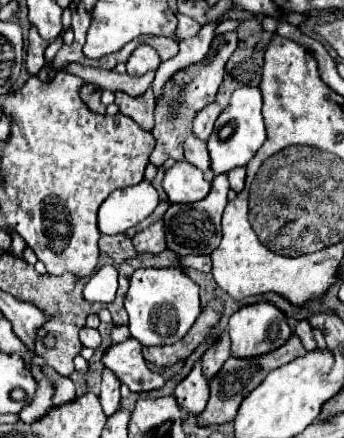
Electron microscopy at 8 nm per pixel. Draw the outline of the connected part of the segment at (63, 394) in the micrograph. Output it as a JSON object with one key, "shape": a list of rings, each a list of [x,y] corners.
{"shape":[[[47,365],[43,367],[43,372],[54,385],[55,391],[52,401],[55,406],[61,406],[76,398],[75,384],[68,377],[59,375],[57,371]]]}

